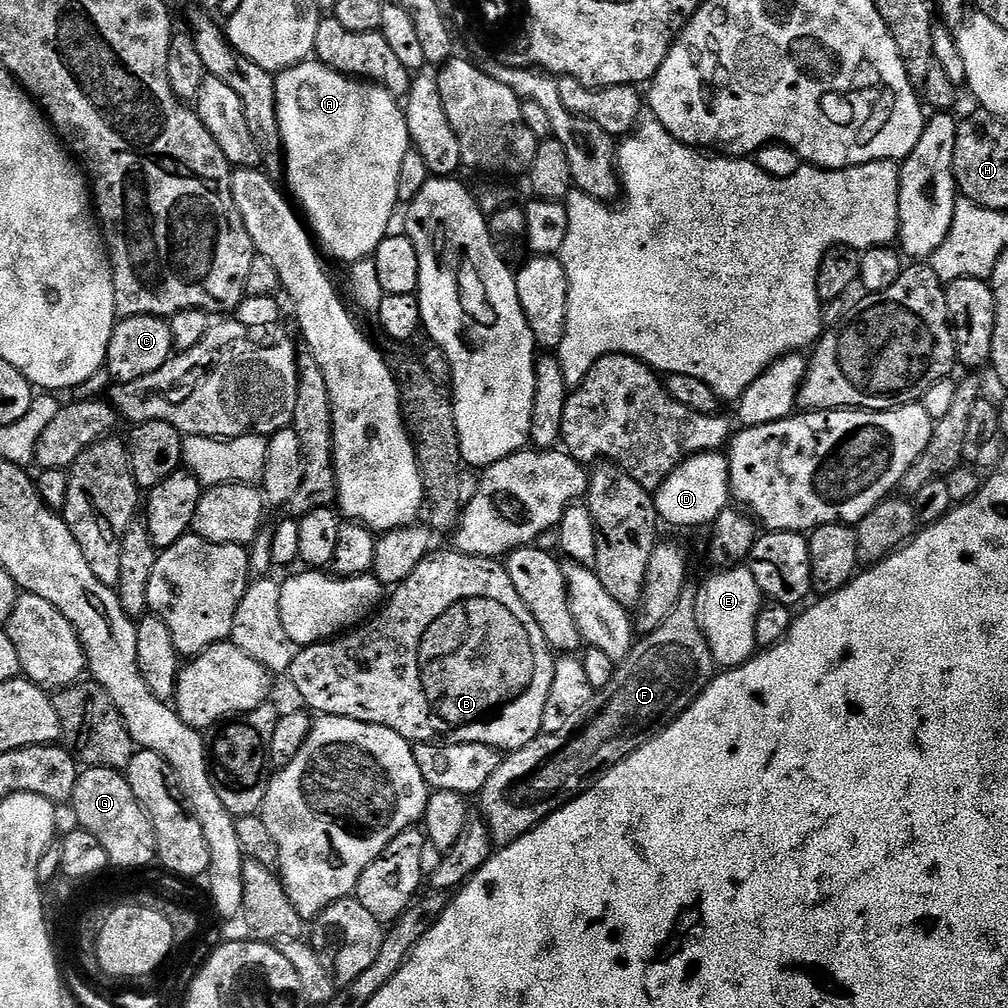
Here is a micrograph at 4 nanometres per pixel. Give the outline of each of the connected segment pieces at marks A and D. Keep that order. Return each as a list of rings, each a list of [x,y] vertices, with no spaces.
[[[316,58],[284,69],[275,77],[275,85],[276,116],[283,144],[283,179],[288,182],[291,199],[300,203],[299,211],[315,243],[336,260],[355,262],[371,257],[389,235],[392,215],[400,204],[401,168],[412,148],[403,107],[383,86],[349,78]]]
[[[723,451],[703,452],[678,465],[654,493],[656,515],[672,526],[710,526],[730,504],[728,457]]]

